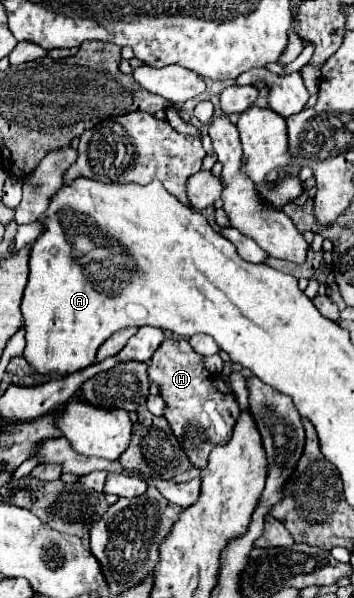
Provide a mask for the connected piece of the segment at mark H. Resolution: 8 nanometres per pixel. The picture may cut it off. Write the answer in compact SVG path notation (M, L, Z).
M165 338L161 346L155 350L147 370L149 380L157 384L159 394L167 404L165 418L169 426L173 428L191 464L199 470L207 466L209 454L217 444L225 444L227 440L231 440L235 420L241 412L235 396L215 390L215 376L203 366L203 360L205 356L195 354L195 350L191 350L189 340Z

